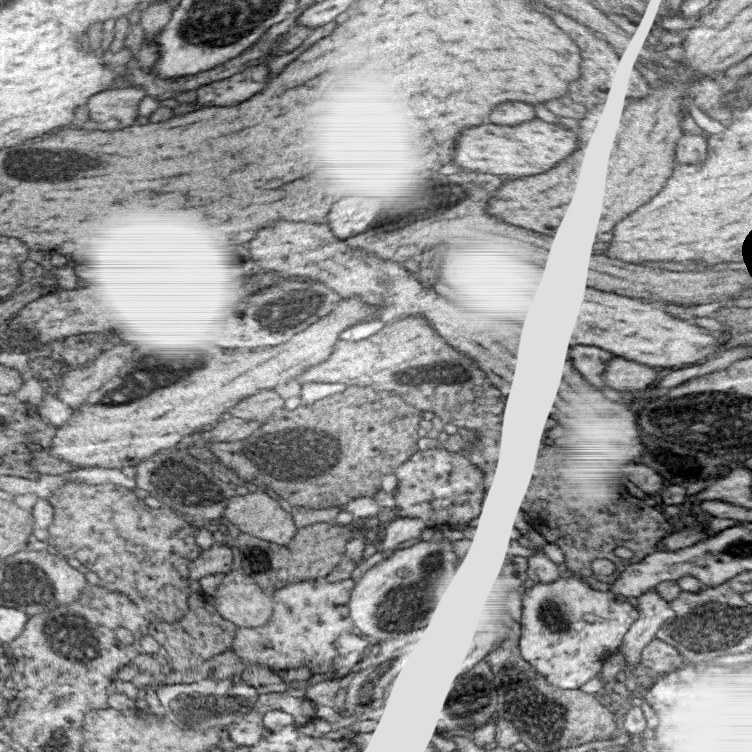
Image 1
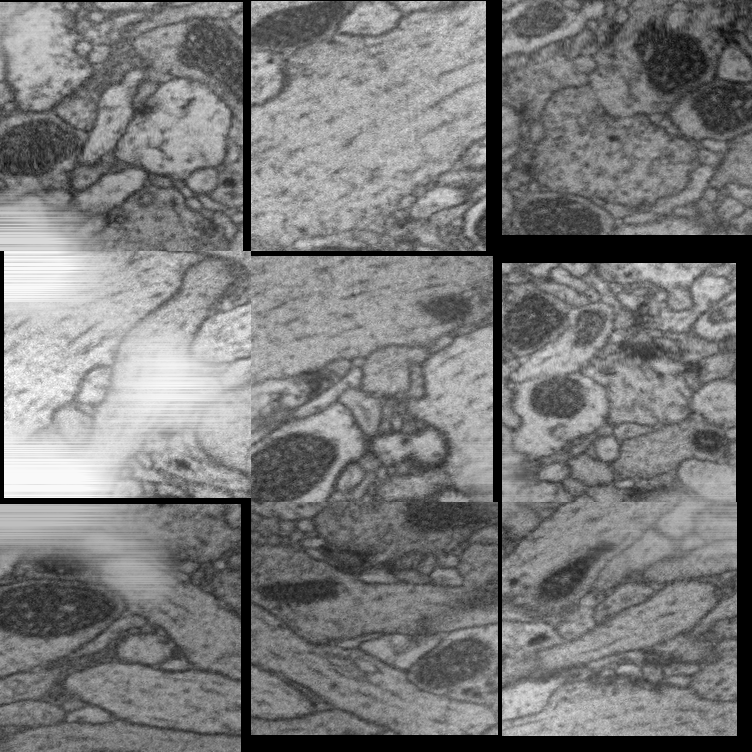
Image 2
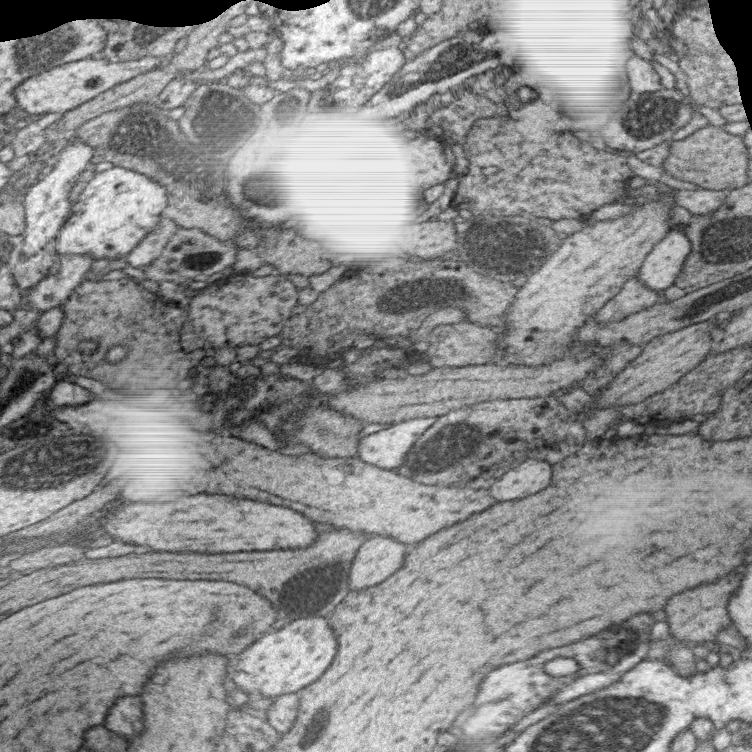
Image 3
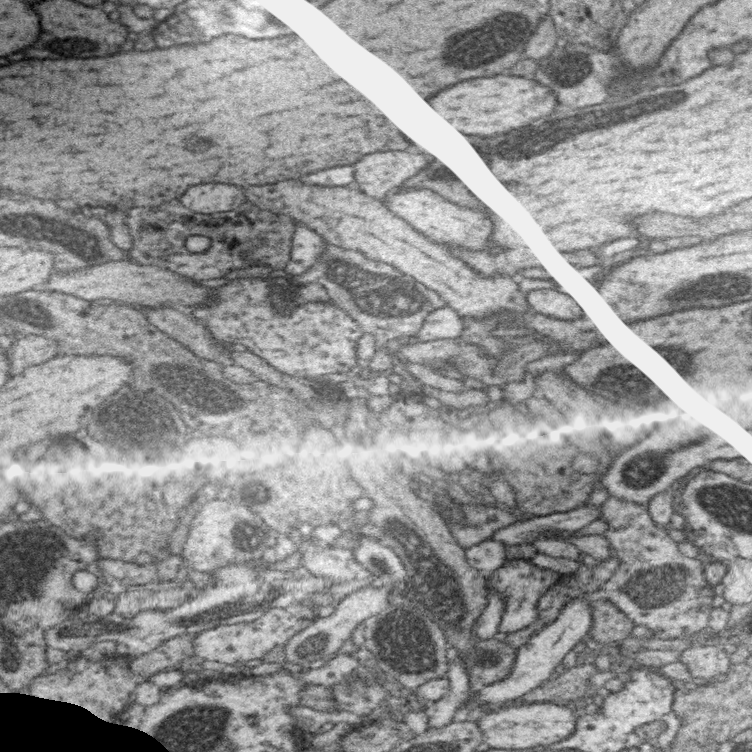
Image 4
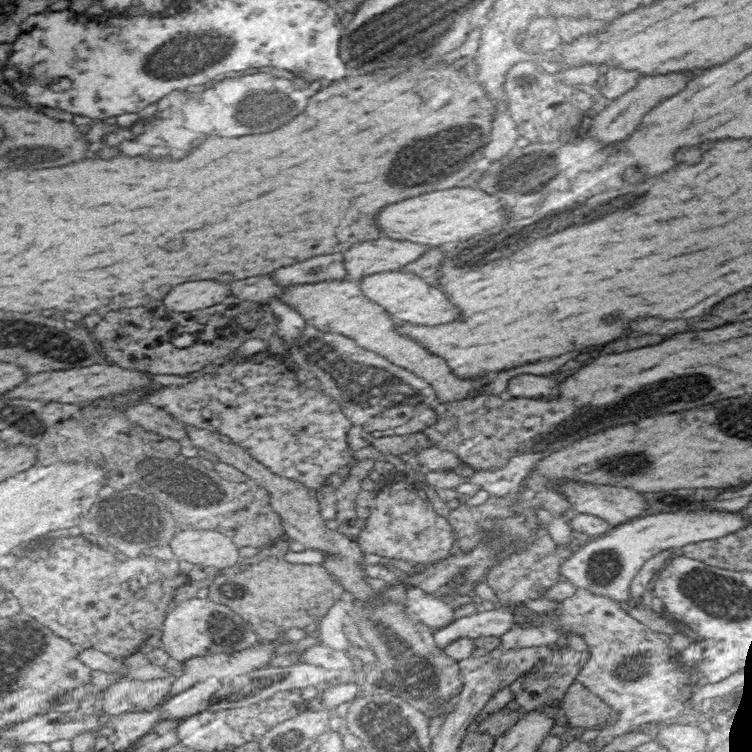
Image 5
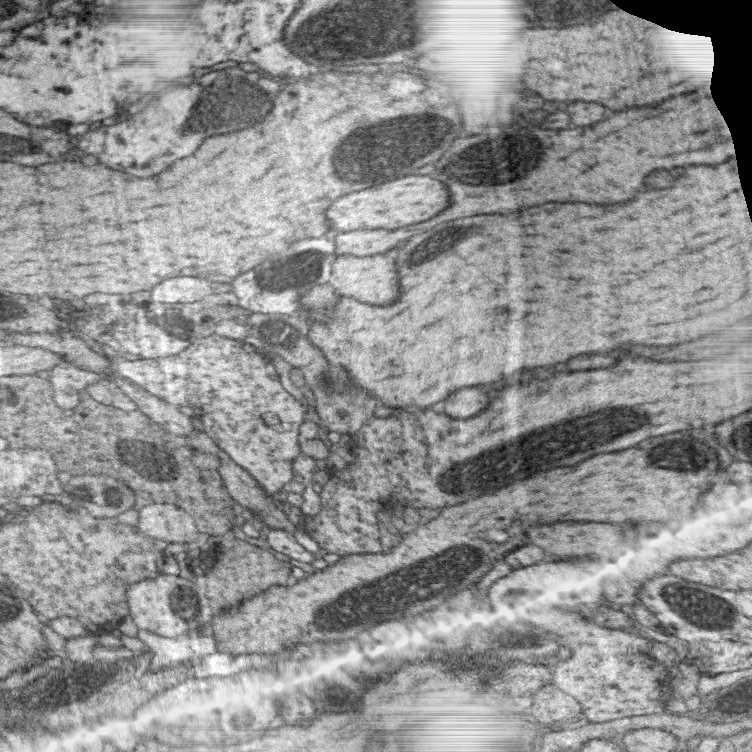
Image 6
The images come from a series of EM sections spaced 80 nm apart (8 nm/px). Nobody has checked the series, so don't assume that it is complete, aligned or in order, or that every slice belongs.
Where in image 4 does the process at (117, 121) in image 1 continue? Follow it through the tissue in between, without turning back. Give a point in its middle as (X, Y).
(84, 32)

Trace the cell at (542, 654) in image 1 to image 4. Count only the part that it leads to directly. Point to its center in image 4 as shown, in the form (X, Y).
(521, 584)

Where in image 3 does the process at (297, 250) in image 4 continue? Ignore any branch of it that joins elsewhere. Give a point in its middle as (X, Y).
(387, 448)

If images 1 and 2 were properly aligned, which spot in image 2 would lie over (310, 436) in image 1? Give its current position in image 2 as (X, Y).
(424, 531)

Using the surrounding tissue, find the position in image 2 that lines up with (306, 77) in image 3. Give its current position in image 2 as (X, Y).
(623, 291)

